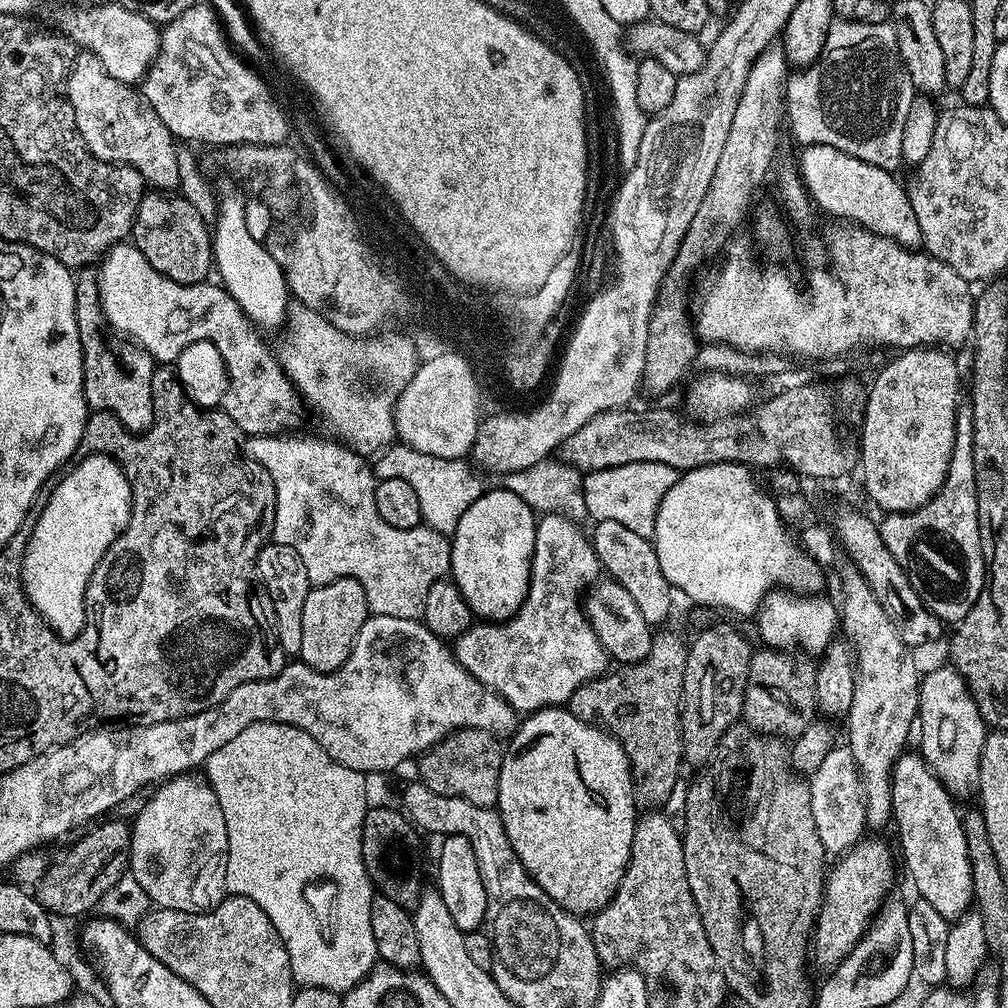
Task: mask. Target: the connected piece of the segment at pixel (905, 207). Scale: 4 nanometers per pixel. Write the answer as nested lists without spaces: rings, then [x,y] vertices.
[[[825,144],[805,145],[800,151],[802,151],[800,160],[796,166],[807,186],[809,197],[819,209],[821,207],[830,215],[842,218],[841,220],[858,224],[884,237],[890,237],[904,248],[916,250],[923,245],[918,218],[915,217],[913,207],[910,205],[908,191],[903,183],[898,182],[895,173],[889,169],[862,162],[853,155],[848,155],[844,151],[838,151],[836,147]]]

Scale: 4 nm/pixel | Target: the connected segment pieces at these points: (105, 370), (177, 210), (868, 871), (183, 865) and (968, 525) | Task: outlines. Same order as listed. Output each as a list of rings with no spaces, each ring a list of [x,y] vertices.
[[[80,270],[75,273],[75,278],[74,318],[78,322],[78,338],[84,351],[84,400],[89,409],[114,414],[123,428],[133,434],[143,434],[156,421],[152,393],[152,355],[131,342],[125,342],[108,327],[108,319],[100,301],[97,273]]]
[[[152,190],[140,199],[140,208],[134,218],[131,243],[166,278],[179,284],[202,284],[209,279],[214,268],[212,259],[212,232],[187,198]]]
[[[868,834],[857,840],[837,859],[840,861],[833,866],[832,873],[830,868],[823,881],[820,911],[816,913],[810,937],[810,956],[815,963],[817,960],[820,964],[835,966],[842,958],[846,958],[846,954],[850,954],[850,950],[863,938],[864,931],[872,923],[873,916],[885,899],[884,891],[895,878],[896,868],[898,872],[893,845],[891,848],[886,841],[876,836],[879,835]]]
[[[185,774],[163,781],[155,789],[157,792],[141,806],[136,821],[131,821],[130,824],[132,829],[130,874],[149,895],[151,903],[158,908],[169,908],[179,912],[211,912],[224,901],[226,895],[224,890],[228,857],[226,818],[222,818],[222,806],[218,806],[218,798],[214,790],[209,788],[207,779],[197,776]]]
[[[964,402],[956,409],[956,425],[954,426],[954,448],[950,454],[950,464],[946,470],[946,476],[942,482],[942,486],[930,498],[930,502],[926,502],[920,508],[915,508],[913,512],[893,512],[885,515],[879,521],[880,533],[882,534],[882,542],[886,542],[886,550],[890,550],[890,554],[894,554],[894,558],[898,562],[898,566],[902,566],[902,570],[910,578],[910,582],[914,586],[914,590],[918,594],[918,598],[922,598],[922,602],[928,607],[929,612],[937,621],[945,620],[949,626],[955,626],[966,618],[966,614],[970,614],[970,610],[974,606],[974,602],[978,602],[978,594],[984,588],[986,583],[986,561],[984,559],[984,544],[980,541],[980,523],[978,522],[978,498],[976,497],[976,471],[974,470],[974,418],[972,417],[971,403]]]

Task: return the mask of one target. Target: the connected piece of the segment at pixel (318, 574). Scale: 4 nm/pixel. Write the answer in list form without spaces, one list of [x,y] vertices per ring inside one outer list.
[[[281,434],[253,436],[248,453],[268,471],[276,487],[276,513],[271,539],[290,546],[306,566],[309,585],[329,584],[339,576],[354,578],[366,590],[368,611],[374,616],[417,619],[424,611],[426,594],[434,582],[445,579],[452,566],[452,541],[433,528],[421,526],[398,530],[378,514],[374,502],[377,479],[373,465],[363,455],[335,439],[315,440],[312,436]]]

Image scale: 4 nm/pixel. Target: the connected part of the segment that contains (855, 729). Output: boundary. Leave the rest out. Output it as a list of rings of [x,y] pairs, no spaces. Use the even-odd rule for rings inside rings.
[[[848,570],[841,582],[844,601],[838,604],[838,620],[842,625],[843,635],[852,646],[856,677],[854,678],[854,698],[850,710],[846,713],[848,720],[848,740],[846,746],[854,754],[856,769],[860,775],[860,789],[864,791],[864,823],[869,829],[880,830],[884,823],[892,820],[892,765],[905,751],[908,735],[913,735],[914,725],[920,710],[921,669],[916,669],[916,660],[912,657],[913,649],[894,630],[894,622],[882,610],[882,602],[874,598],[874,590],[866,582],[861,572]]]

